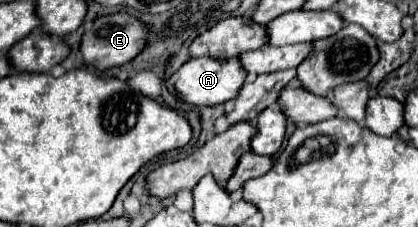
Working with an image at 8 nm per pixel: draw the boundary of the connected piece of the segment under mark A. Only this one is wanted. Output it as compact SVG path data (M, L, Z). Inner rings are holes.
M193 58L187 60L169 80L167 90L177 96L179 100L193 104L193 106L215 106L227 100L233 100L239 88L245 82L247 72L241 68L237 58L231 60L213 60L213 58Z

